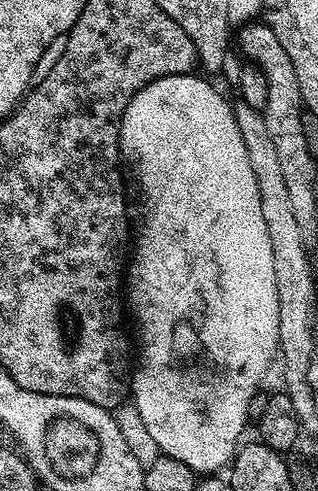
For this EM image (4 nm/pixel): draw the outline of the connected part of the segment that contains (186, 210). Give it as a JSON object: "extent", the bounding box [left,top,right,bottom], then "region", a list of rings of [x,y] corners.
{"extent":[118,74,280,474],"region":[[[198,74],[156,78],[151,84],[141,88],[128,102],[122,115],[118,150],[125,163],[127,160],[134,164],[130,172],[138,183],[139,194],[142,195],[142,217],[136,220],[132,255],[124,276],[124,300],[128,305],[129,315],[131,312],[138,323],[138,340],[143,344],[142,353],[139,356],[137,353],[136,367],[128,384],[132,403],[136,410],[140,410],[140,418],[144,418],[148,431],[152,434],[152,442],[158,444],[161,455],[176,458],[176,462],[184,462],[184,466],[188,466],[196,474],[218,474],[222,467],[223,471],[233,461],[234,453],[240,447],[242,431],[251,419],[248,406],[259,395],[258,387],[261,386],[270,363],[276,360],[278,352],[280,302],[276,294],[276,266],[272,266],[272,238],[268,238],[268,226],[264,223],[264,213],[260,211],[260,190],[256,190],[256,174],[252,174],[248,150],[244,150],[244,138],[240,138],[231,101],[226,101],[208,81],[201,80]]]}

